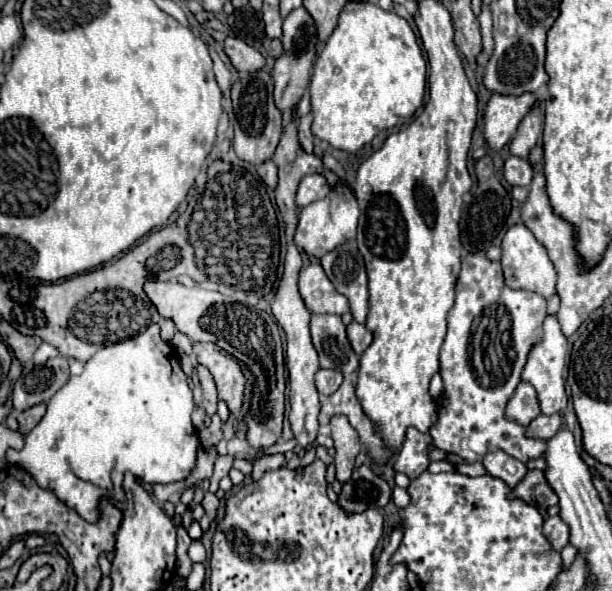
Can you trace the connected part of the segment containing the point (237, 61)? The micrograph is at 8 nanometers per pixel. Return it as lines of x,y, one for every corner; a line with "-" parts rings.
227,37
225,39
225,53
231,59
231,65
237,71
245,71
245,73
255,73
255,69
263,69
265,67
265,59
263,55
249,47
245,41
237,39
237,37

